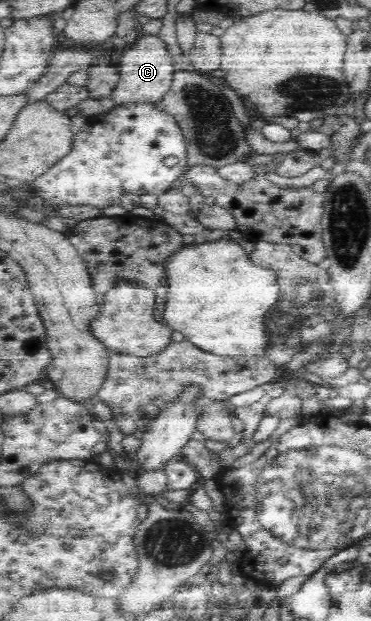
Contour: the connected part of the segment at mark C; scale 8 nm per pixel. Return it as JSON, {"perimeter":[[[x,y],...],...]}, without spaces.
{"perimeter":[[[155,33],[135,38],[129,41],[125,50],[116,55],[116,62],[120,76],[117,87],[114,87],[111,93],[115,105],[135,100],[161,103],[163,94],[170,88],[176,72],[175,59],[165,39]]]}

